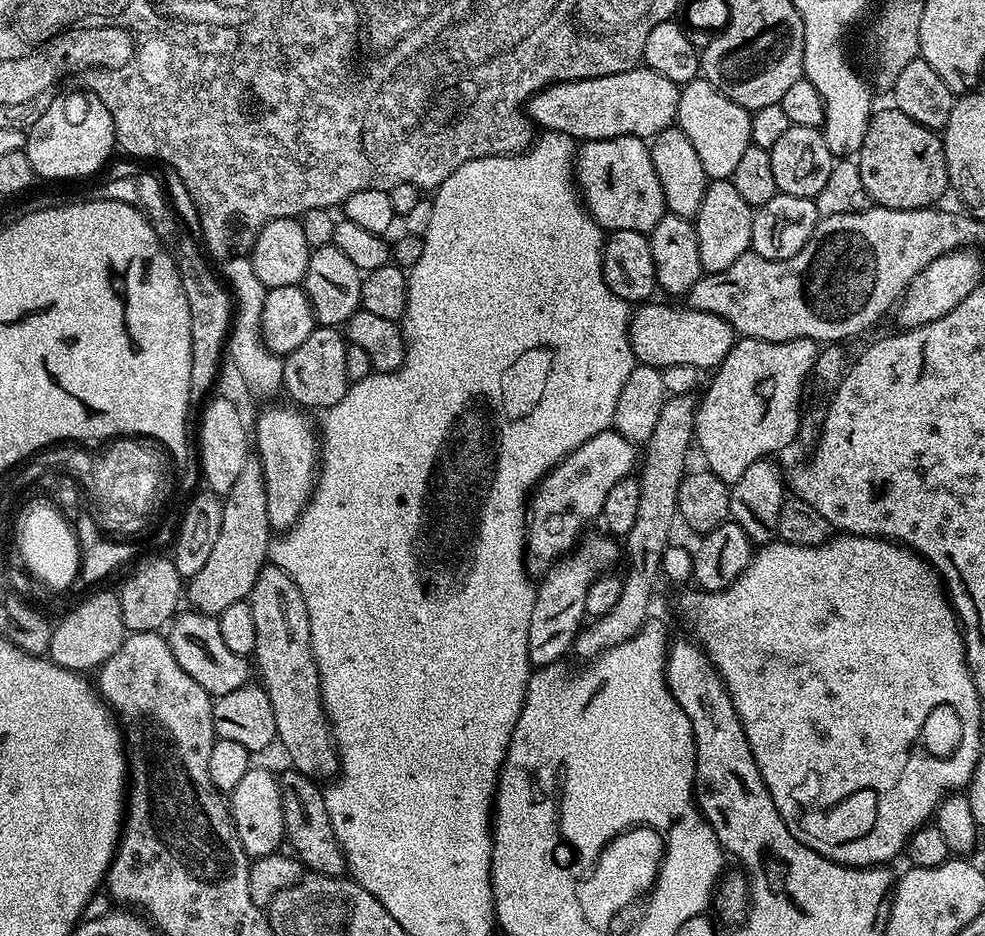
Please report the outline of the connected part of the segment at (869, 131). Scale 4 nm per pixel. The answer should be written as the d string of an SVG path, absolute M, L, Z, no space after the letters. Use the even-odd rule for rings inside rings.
M888 106L873 111L872 118L866 126L866 136L862 138L862 146L858 153L858 163L862 174L862 186L866 186L866 194L873 205L882 208L897 208L910 210L911 208L930 208L945 191L949 191L948 171L946 170L946 154L944 141L933 129L914 122L895 106Z

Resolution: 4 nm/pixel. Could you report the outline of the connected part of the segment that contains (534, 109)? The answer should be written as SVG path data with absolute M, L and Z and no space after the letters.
M637 66L622 74L549 84L528 100L526 114L537 127L545 131L564 133L580 142L624 136L637 136L640 139L648 140L675 123L679 97L679 85L670 82L668 78L661 76L652 68Z

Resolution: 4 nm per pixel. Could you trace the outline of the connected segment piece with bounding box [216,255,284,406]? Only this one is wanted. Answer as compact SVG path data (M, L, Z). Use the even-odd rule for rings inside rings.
M245 255L232 256L221 263L220 274L234 299L234 321L221 359L216 390L221 399L233 401L238 406L246 400L279 393L284 383L284 362L264 344L260 320L267 288L254 272L251 259Z

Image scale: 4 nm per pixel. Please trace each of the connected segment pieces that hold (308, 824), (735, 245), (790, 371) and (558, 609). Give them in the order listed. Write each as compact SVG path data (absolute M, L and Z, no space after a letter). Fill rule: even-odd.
M295 770L280 772L280 797L284 807L284 835L287 843L292 843L291 851L295 853L305 869L318 876L344 876L346 865L344 852L336 840L330 826L330 814L326 810L324 792L321 785L308 776Z
M731 179L714 180L709 183L702 206L694 217L698 234L698 258L705 273L725 272L752 246L752 218L754 209L734 190Z
M806 338L786 342L737 339L694 408L694 444L708 463L707 471L731 485L754 462L782 451L799 434L800 399L817 355L817 341Z
M585 535L567 556L551 565L541 584L539 581L534 610L530 614L530 642L528 643L530 662L534 666L555 665L557 663L555 660L560 660L567 652L573 651L577 635L586 620L584 610L586 592L590 590L592 583L599 576L605 575L611 569L608 567L622 556L617 541L611 535L603 535Z

